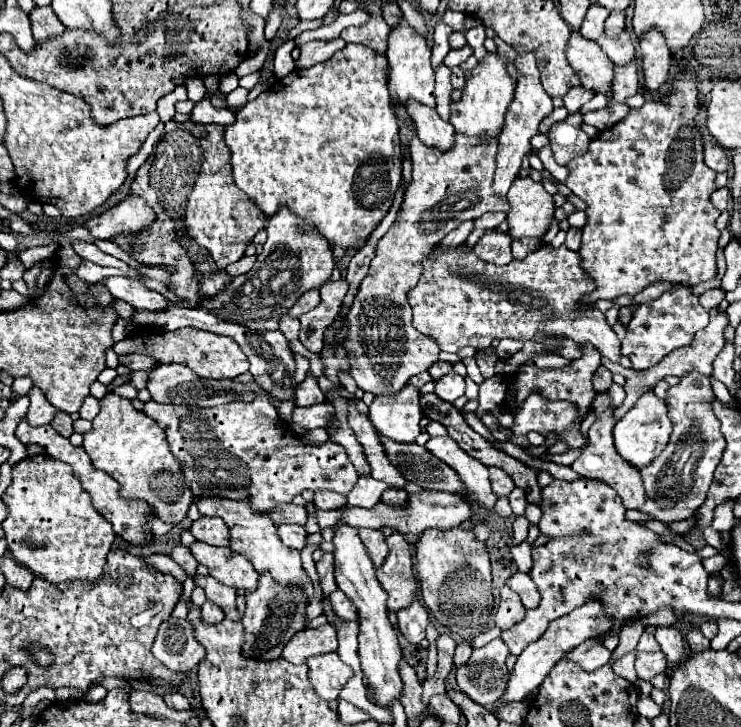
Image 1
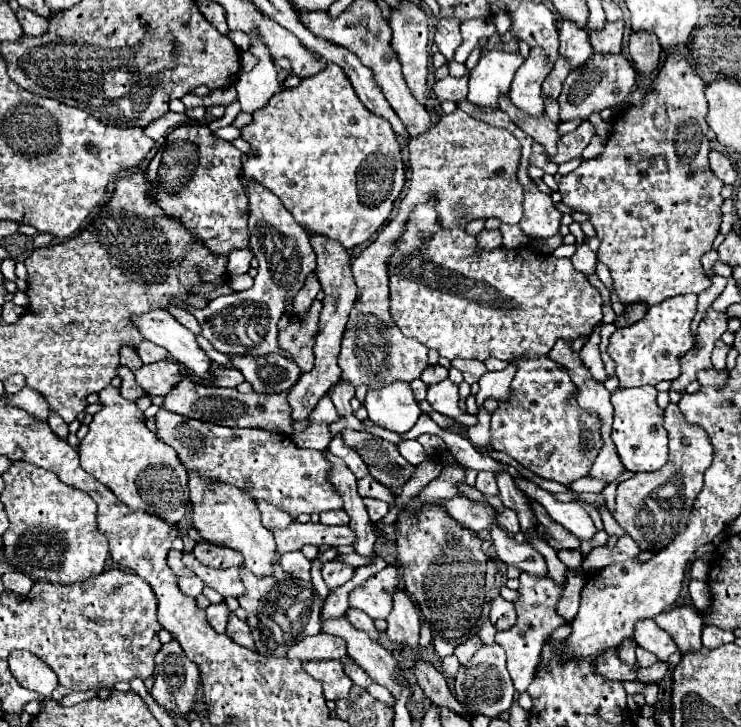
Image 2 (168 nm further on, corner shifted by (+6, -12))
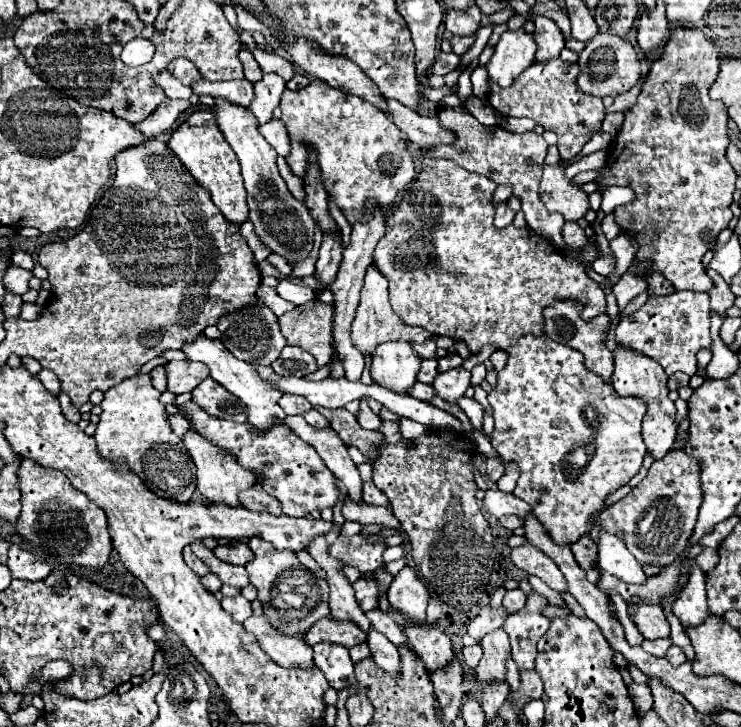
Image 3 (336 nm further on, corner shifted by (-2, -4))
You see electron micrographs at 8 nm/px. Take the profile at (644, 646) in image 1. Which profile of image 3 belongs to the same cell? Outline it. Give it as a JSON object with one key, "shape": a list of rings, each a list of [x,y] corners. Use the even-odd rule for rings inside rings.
{"shape":[[[662,638],[662,640],[644,640],[642,642],[642,648],[652,654],[652,656],[666,656],[668,648],[672,646],[672,640],[670,638]]]}

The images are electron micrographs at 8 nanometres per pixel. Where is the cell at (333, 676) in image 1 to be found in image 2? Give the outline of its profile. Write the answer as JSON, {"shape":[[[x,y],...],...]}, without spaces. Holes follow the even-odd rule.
{"shape":[[[340,660],[330,662],[304,662],[302,668],[322,684],[324,698],[326,700],[338,700],[348,696],[348,690],[352,688],[352,680],[346,676],[344,666]]]}

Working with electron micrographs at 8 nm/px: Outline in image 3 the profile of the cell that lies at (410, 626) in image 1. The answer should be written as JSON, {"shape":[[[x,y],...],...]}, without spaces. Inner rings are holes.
{"shape":[[[406,566],[402,568],[390,590],[388,590],[388,602],[394,610],[398,610],[400,614],[412,618],[412,620],[418,620],[422,622],[426,618],[426,606],[428,606],[428,590],[426,586],[422,584],[422,580],[418,578],[416,570]]]}

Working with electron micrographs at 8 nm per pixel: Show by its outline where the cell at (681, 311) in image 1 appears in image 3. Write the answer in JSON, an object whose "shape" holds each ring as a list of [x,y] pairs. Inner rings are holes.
{"shape":[[[674,292],[668,296],[650,296],[644,306],[640,306],[630,316],[624,316],[616,328],[616,344],[634,348],[636,352],[642,352],[650,358],[654,358],[666,374],[684,372],[688,376],[696,374],[696,354],[702,348],[712,348],[712,336],[710,336],[710,300],[706,292]]]}

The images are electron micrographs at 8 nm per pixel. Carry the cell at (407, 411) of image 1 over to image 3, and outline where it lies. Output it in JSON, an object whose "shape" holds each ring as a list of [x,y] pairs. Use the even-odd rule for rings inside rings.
{"shape":[[[384,342],[372,354],[372,378],[396,394],[406,394],[404,390],[416,382],[420,362],[408,342]]]}

